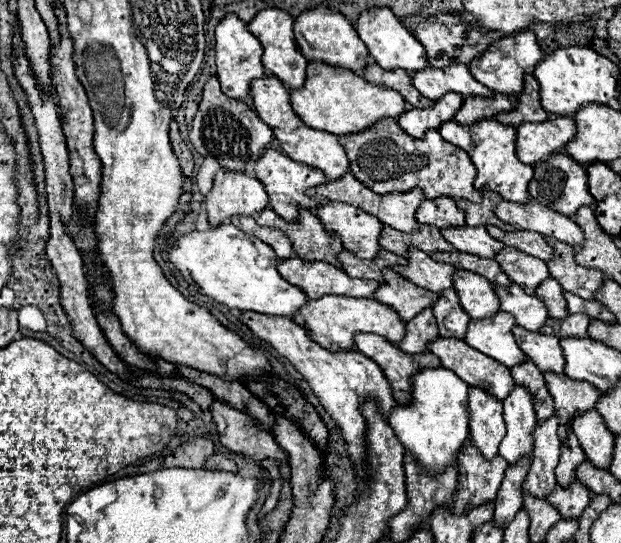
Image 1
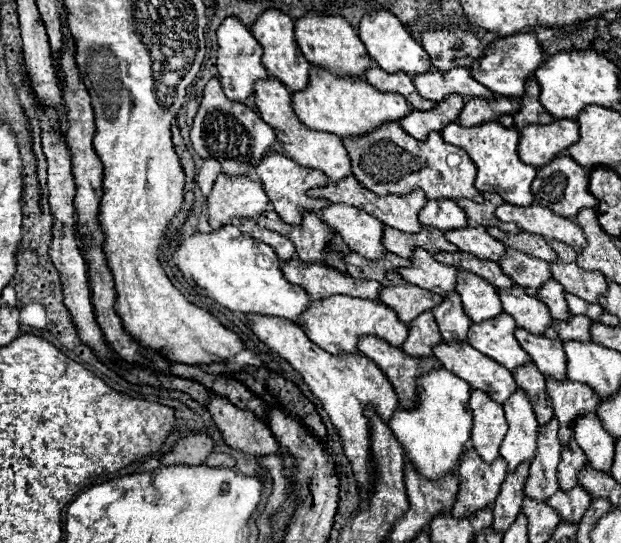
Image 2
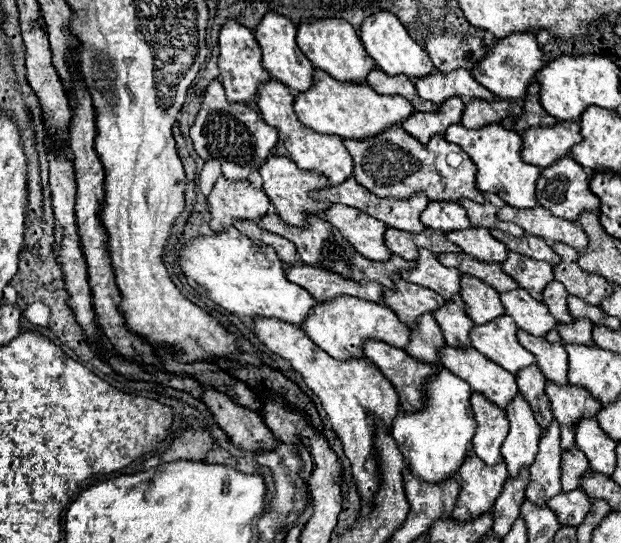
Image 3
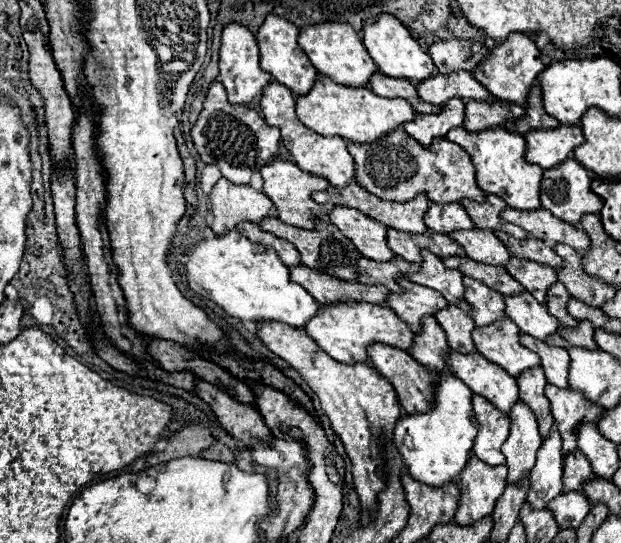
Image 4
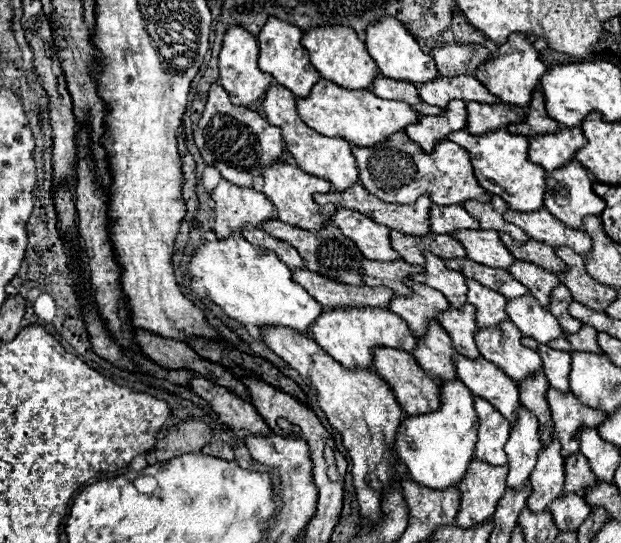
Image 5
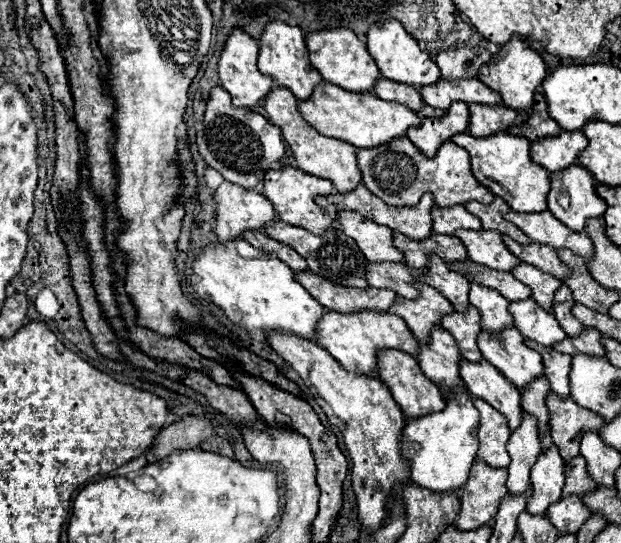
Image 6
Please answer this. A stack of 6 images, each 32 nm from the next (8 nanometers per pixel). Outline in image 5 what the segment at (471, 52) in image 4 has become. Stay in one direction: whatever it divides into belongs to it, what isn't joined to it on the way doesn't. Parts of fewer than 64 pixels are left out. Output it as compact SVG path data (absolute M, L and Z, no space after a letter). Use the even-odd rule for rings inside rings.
M448 44L434 48L434 62L440 70L440 76L454 78L454 76L472 76L480 64L488 60L490 50L480 44Z

